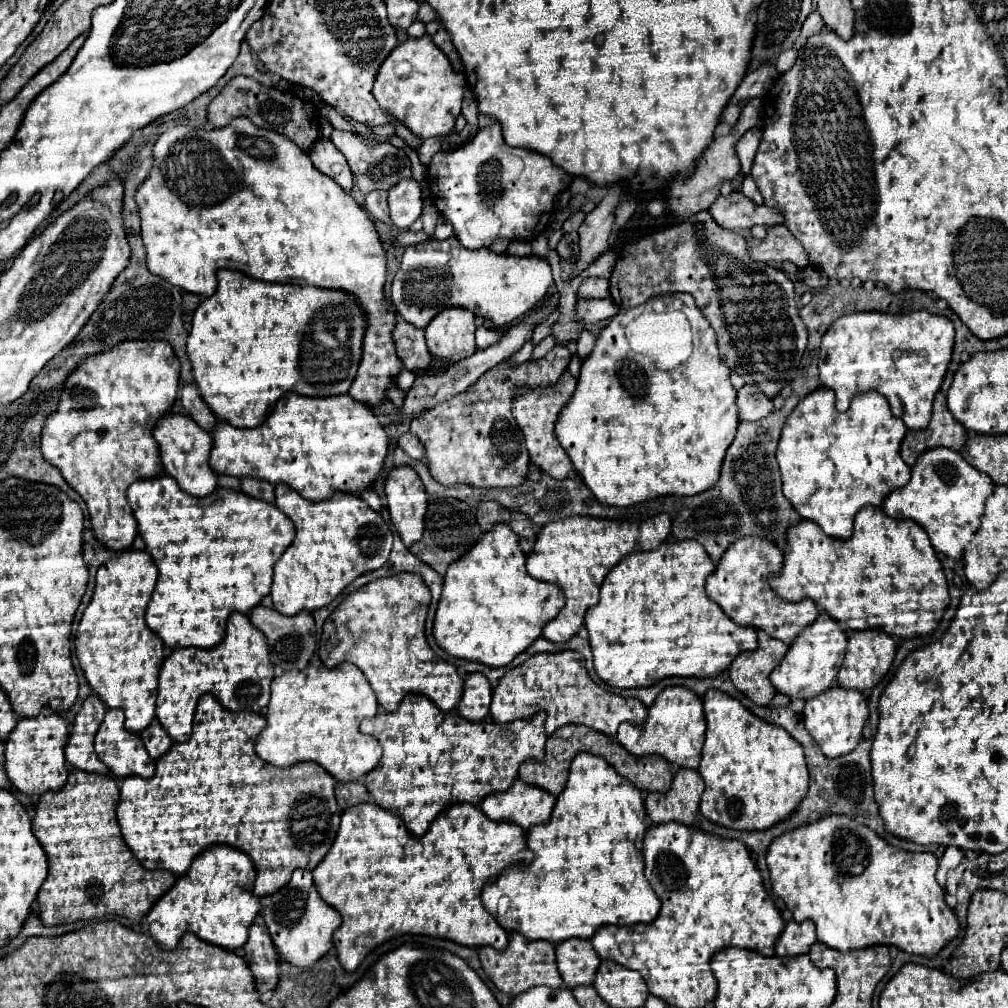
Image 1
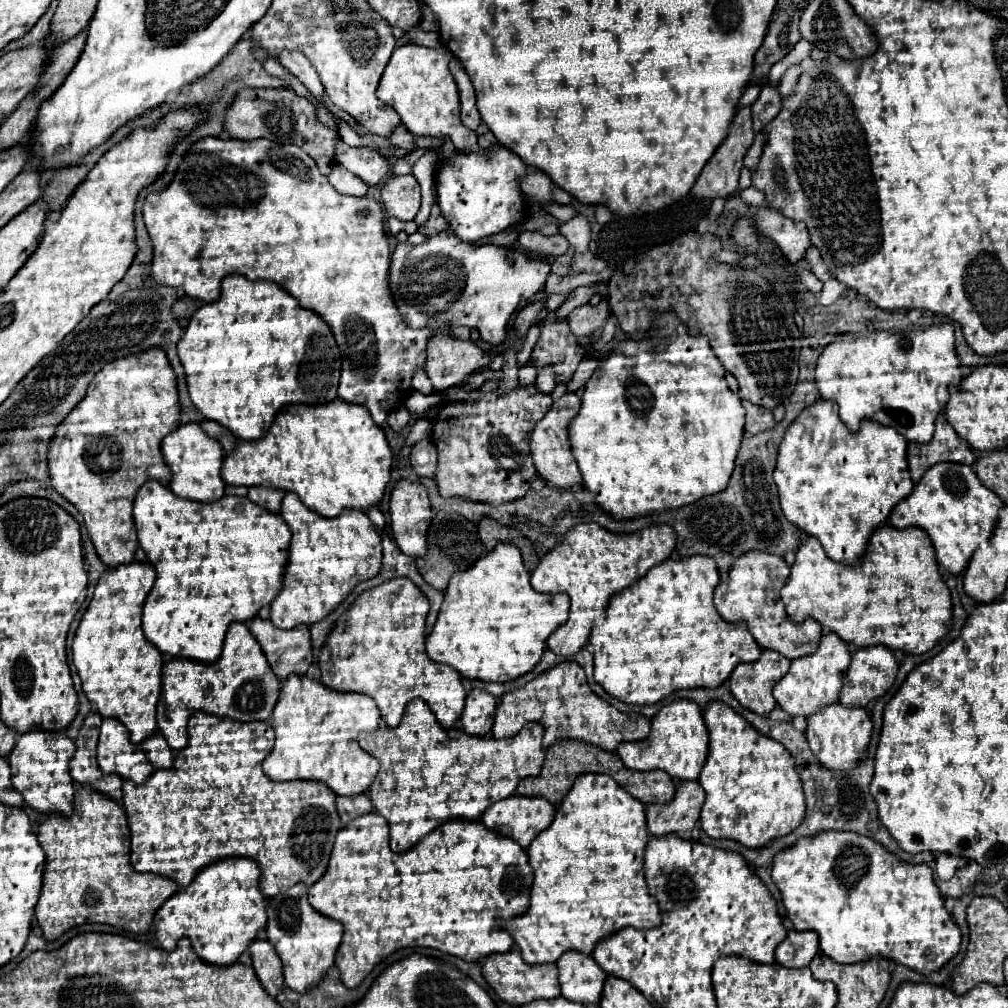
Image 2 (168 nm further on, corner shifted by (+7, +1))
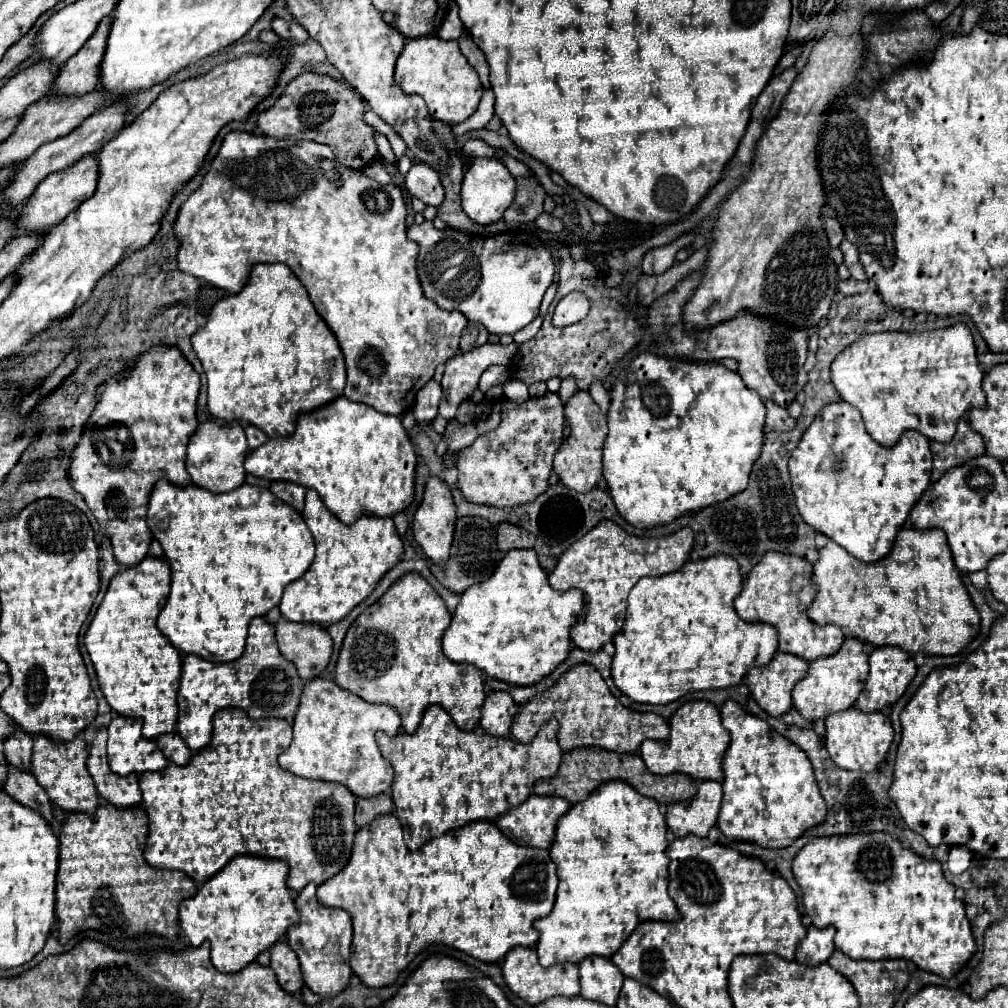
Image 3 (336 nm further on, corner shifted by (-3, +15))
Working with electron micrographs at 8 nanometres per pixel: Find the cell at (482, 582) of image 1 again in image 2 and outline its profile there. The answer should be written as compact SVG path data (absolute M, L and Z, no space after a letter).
M499 542L473 566L451 576L437 622L427 636L427 654L435 662L453 666L465 678L513 680L539 662L549 634L565 622L567 612L569 596L533 590L519 548Z

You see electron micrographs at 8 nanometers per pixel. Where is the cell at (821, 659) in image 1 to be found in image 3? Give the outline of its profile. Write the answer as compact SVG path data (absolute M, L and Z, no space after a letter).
M847 638L837 654L819 658L809 664L807 676L793 690L793 706L809 722L825 720L829 714L855 706L855 702L865 686L867 676L869 676L869 662L867 662L863 644L855 638Z

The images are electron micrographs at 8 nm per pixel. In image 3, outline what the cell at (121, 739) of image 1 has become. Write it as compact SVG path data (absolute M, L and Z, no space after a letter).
M115 716L109 724L107 760L109 768L119 776L159 772L169 760L159 752L155 740L147 740L141 734L143 720Z

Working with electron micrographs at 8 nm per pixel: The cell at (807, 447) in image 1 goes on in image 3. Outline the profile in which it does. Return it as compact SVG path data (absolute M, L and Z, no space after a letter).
M847 402L827 404L819 412L817 420L807 428L789 460L793 494L801 518L815 528L815 532L825 534L861 562L877 562L891 552L895 536L903 528L911 508L931 484L931 470L933 456L929 440L923 434L905 432L893 448L883 448L867 434L859 410Z

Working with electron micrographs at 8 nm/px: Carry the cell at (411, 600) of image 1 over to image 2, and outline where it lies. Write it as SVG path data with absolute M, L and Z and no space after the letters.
M395 578L371 590L373 592L365 590L361 598L357 596L355 602L341 614L333 630L327 634L319 652L321 682L335 690L369 694L377 702L387 726L397 726L401 722L405 704L415 698L421 698L429 704L441 726L453 728L463 710L465 688L461 684L461 674L457 674L457 670L429 660L425 652L425 616L429 612L429 600L409 578Z

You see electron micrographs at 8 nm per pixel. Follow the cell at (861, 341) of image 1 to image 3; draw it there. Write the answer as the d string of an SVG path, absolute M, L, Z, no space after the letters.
M963 322L921 334L867 334L863 340L851 344L851 348L845 348L831 364L831 380L841 400L853 404L861 412L867 432L887 448L895 446L895 442L907 430L917 430L935 442L951 442L957 432L957 422L971 408L987 408L985 392L981 388L983 376L985 374L975 354L973 336Z

